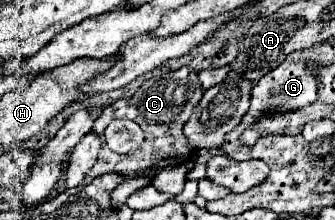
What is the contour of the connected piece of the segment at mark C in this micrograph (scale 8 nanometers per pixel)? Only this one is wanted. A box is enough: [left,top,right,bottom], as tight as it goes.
[81,66,203,186]

